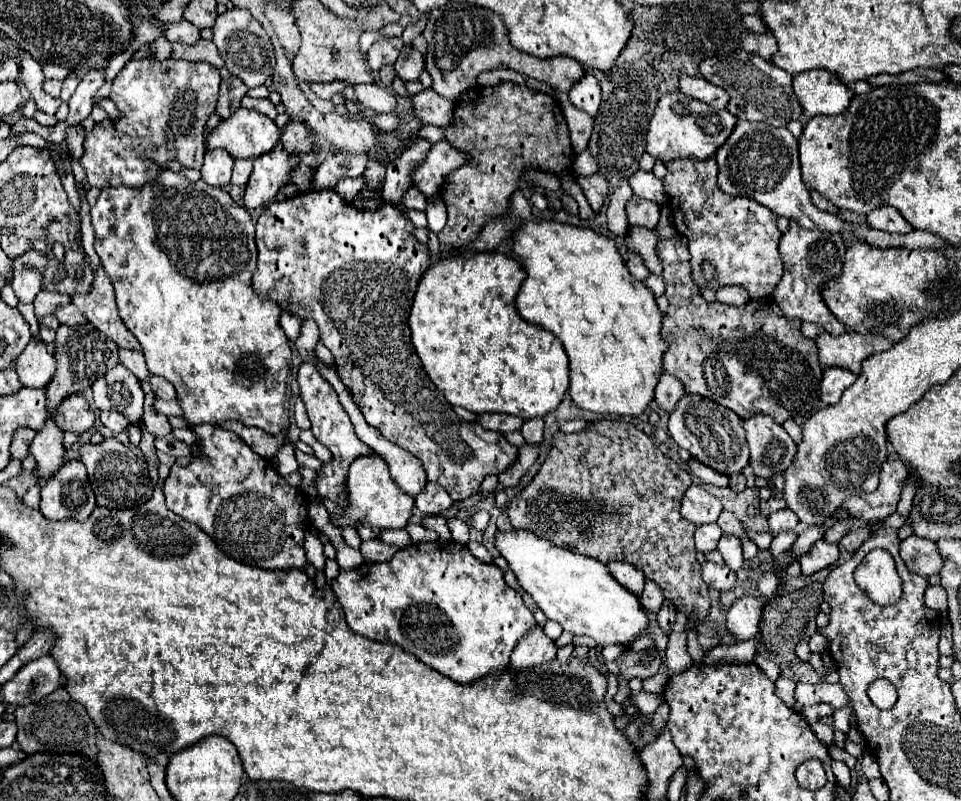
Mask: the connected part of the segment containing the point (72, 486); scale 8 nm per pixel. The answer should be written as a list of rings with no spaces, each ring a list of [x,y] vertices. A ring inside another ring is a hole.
[[[66,460],[62,468],[42,486],[40,510],[48,520],[86,520],[96,506],[86,466],[80,460]]]

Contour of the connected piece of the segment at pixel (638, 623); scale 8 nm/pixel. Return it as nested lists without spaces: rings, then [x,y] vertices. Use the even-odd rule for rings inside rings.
[[[528,530],[496,532],[496,548],[508,560],[510,570],[516,574],[522,590],[536,600],[548,620],[558,622],[566,632],[574,636],[590,636],[600,646],[628,646],[646,632],[650,620],[640,598],[622,588],[610,576],[606,564],[574,554],[568,548],[558,548]]]

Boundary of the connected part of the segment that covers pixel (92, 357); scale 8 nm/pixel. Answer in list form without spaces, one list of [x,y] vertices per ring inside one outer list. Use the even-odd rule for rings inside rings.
[[[90,322],[80,326],[60,324],[56,330],[54,344],[56,344],[54,358],[58,362],[58,368],[52,382],[46,386],[50,408],[56,408],[64,396],[90,388],[98,376],[104,376],[110,368],[120,364],[118,344],[114,344],[114,340],[110,340],[108,336],[102,336],[102,332],[98,332]]]

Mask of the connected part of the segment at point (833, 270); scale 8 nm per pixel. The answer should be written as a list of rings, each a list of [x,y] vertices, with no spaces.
[[[790,222],[790,230],[782,234],[778,250],[784,260],[784,276],[776,284],[772,298],[782,308],[782,314],[786,318],[798,318],[802,322],[820,324],[832,336],[846,334],[848,328],[838,318],[834,318],[834,314],[828,310],[822,298],[824,284],[830,282],[832,278],[838,278],[842,272],[844,254],[846,254],[846,244],[842,236],[820,230],[806,230],[800,228],[796,222]]]

